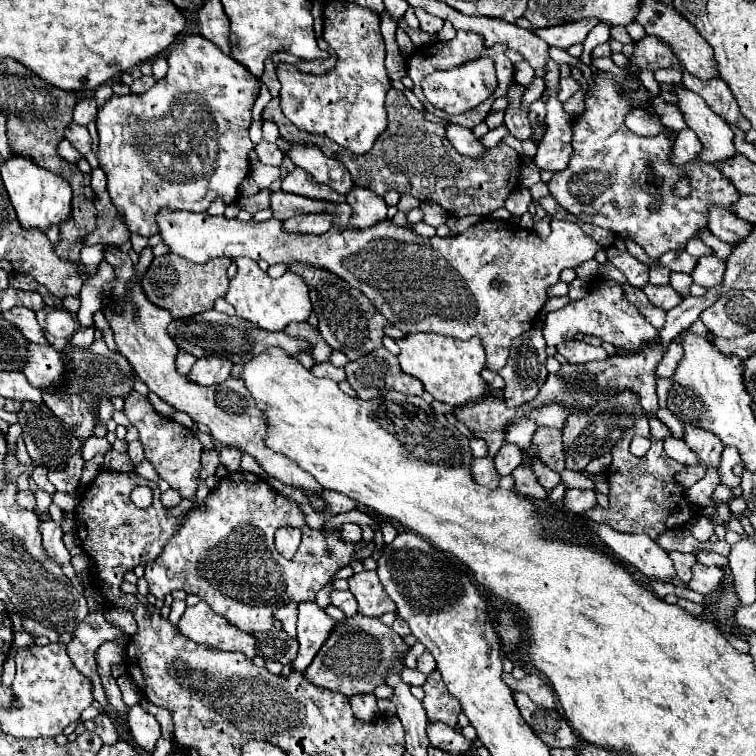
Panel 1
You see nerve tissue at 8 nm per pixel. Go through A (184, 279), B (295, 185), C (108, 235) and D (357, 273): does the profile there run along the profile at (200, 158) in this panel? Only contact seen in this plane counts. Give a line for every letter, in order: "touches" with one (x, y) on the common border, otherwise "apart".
A: apart
B: apart
C: touches (112, 201)
D: touches (174, 209)

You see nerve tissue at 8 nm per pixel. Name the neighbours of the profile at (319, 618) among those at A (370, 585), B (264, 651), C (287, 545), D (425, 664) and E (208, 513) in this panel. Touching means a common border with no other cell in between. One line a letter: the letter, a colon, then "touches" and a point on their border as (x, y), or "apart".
A: apart
B: touches (297, 649)
C: apart
D: apart
E: touches (305, 601)

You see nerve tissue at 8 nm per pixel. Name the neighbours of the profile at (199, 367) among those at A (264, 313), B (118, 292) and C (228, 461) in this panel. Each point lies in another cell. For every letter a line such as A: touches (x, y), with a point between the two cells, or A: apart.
A: apart
B: touches (205, 385)
C: apart

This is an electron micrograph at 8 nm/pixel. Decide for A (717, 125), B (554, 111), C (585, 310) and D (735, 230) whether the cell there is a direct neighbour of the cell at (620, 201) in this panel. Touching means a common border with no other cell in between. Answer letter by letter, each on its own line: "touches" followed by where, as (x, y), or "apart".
A: touches (705, 161)
B: touches (572, 148)
C: apart
D: touches (709, 208)

